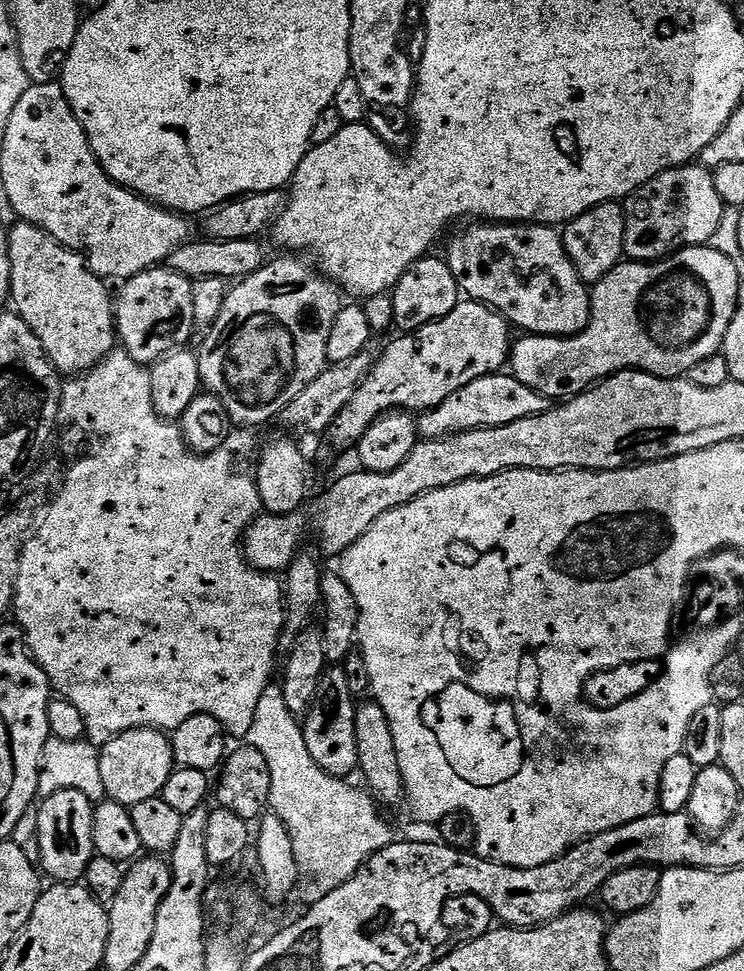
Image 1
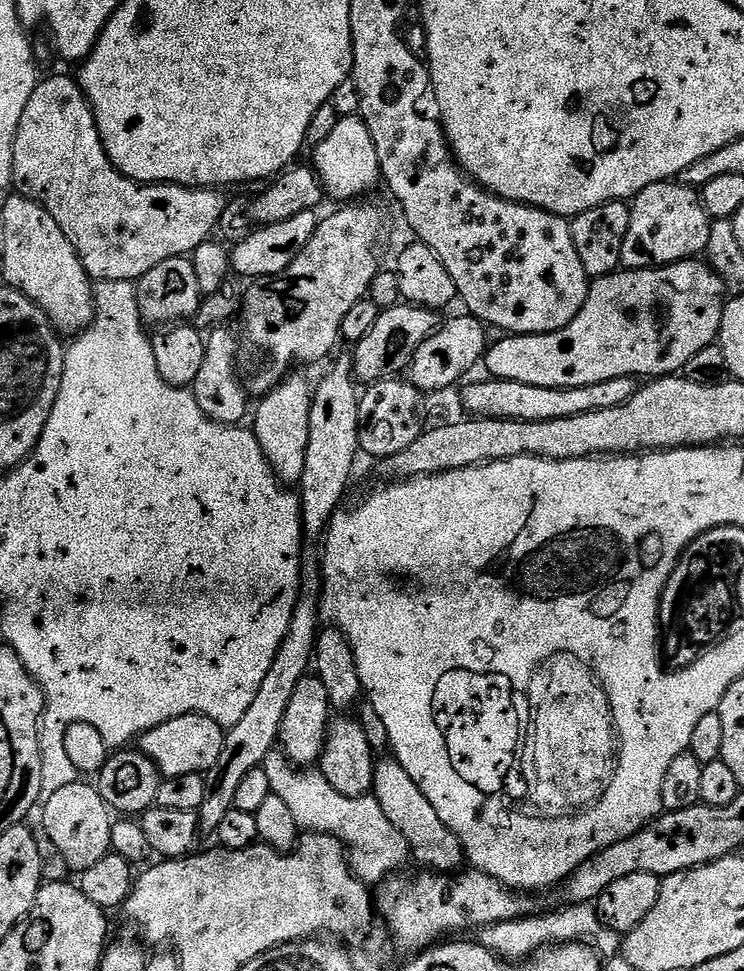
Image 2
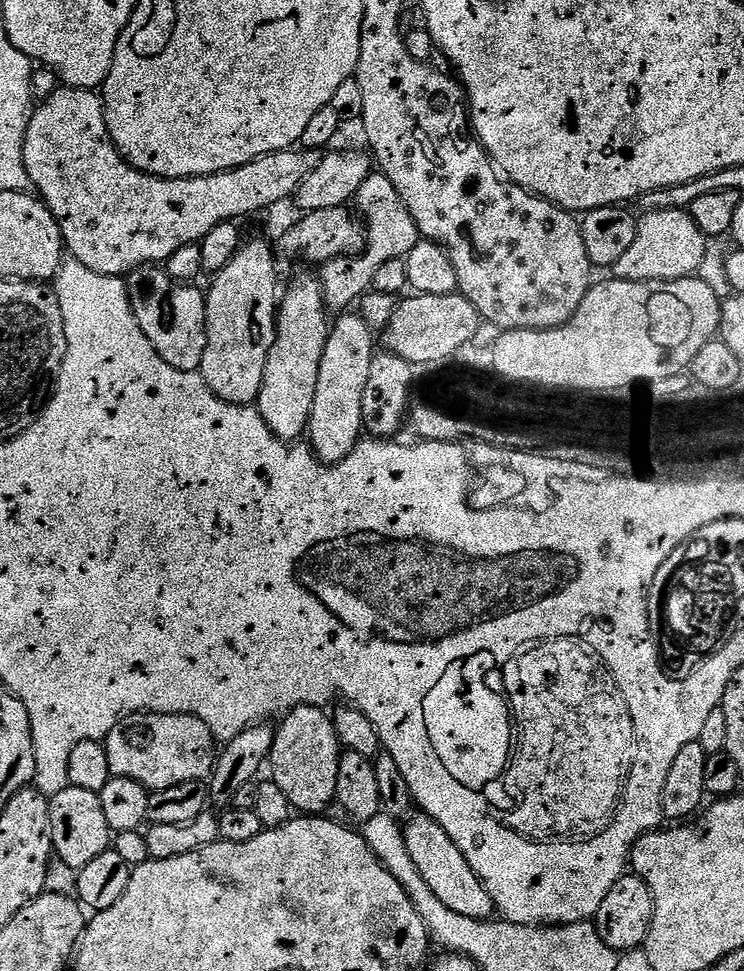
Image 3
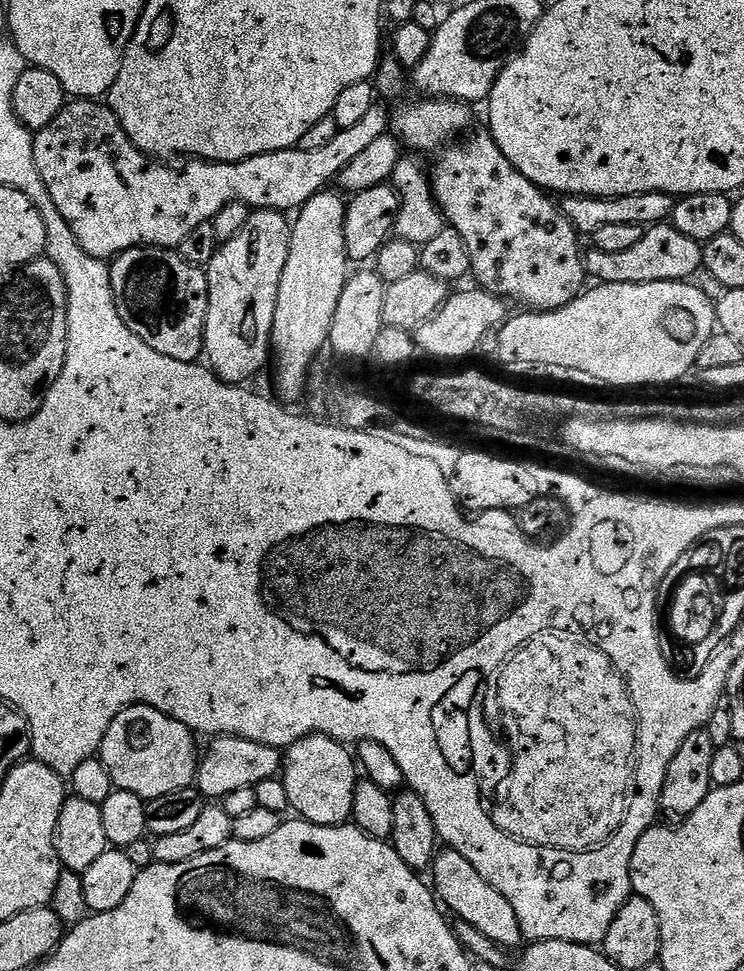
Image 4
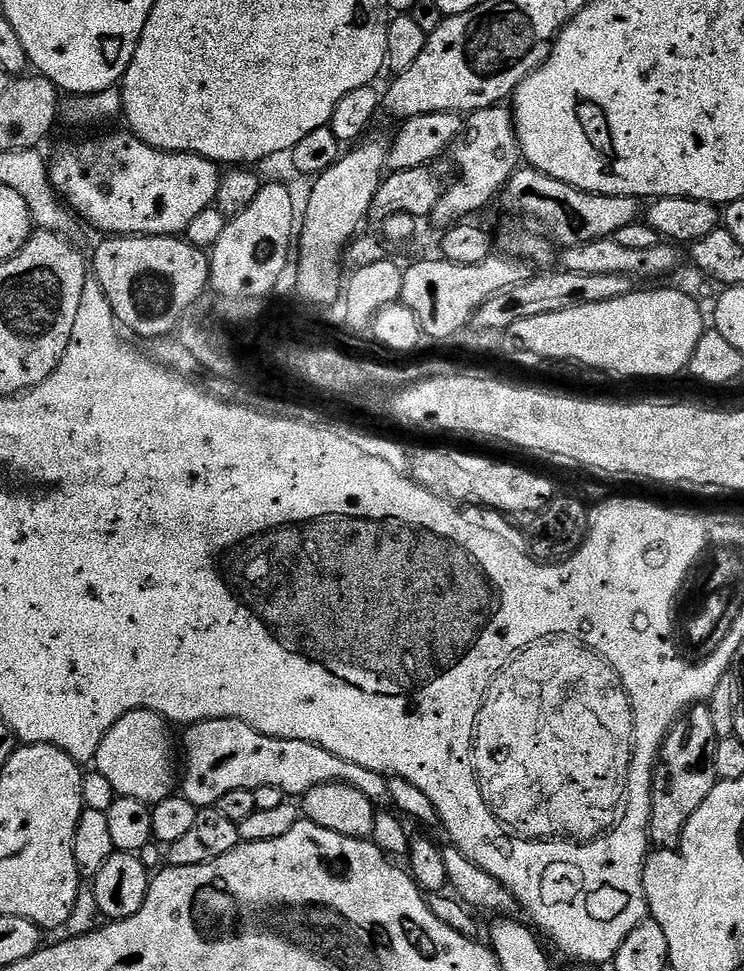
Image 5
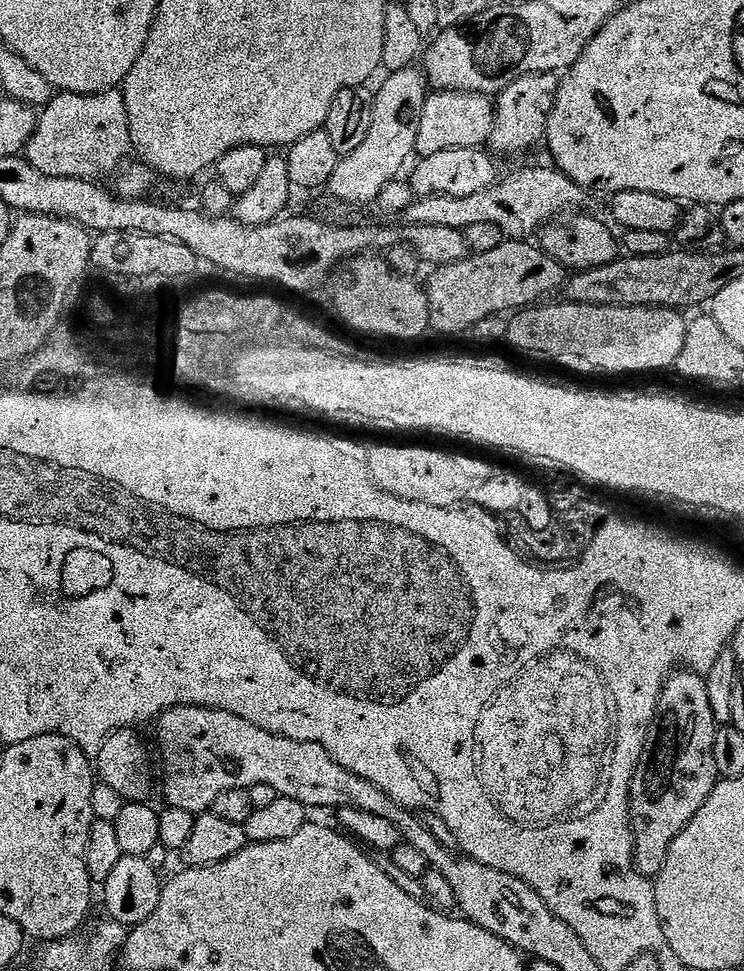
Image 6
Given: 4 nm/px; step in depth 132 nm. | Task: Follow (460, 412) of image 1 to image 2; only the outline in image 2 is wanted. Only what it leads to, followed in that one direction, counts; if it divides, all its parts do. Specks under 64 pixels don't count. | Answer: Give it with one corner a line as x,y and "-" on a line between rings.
631,376
607,379
606,382
578,388
536,387
528,383
491,378
485,382
466,386
461,395
466,410
475,417
540,423
581,416
600,409
612,409
614,406
626,403
639,389
639,383

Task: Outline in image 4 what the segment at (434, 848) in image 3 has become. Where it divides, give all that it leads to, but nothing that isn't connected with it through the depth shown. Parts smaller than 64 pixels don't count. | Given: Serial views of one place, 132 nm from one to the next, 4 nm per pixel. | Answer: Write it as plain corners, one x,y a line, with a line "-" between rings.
445,847
437,851
430,867
431,874
430,884
437,901
456,920
470,922
470,926
482,930
490,942
499,944
505,950
521,947
525,937
518,926
518,914
514,914
514,906
510,906
510,902
506,902
506,898
502,898
502,894
498,894
498,890
494,890
494,886
490,886
486,878
482,878
482,874
478,874
478,870
474,870
474,866
470,866
470,862
458,854
458,850

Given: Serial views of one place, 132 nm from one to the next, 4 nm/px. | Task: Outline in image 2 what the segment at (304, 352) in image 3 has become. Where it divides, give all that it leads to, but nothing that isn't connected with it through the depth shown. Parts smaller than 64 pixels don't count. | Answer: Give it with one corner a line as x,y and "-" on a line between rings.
289,374
283,382
255,405
254,431
258,446
270,462
274,474
285,486
299,485
302,470
306,470
306,446
310,446
310,410
312,409
313,385
304,376

